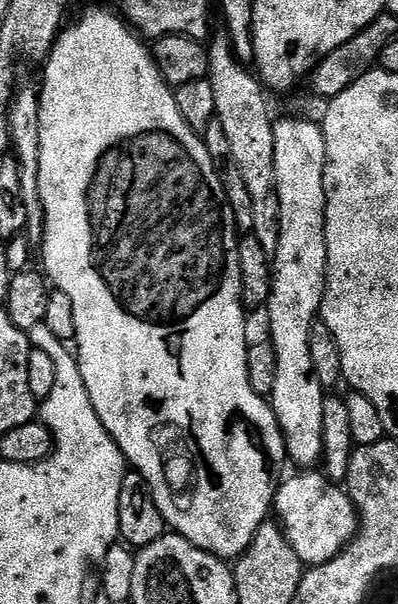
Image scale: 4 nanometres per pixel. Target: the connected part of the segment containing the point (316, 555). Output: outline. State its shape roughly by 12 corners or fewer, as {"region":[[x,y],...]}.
{"region":[[318,471],[277,486],[273,512],[303,566],[354,540],[358,511]]}

